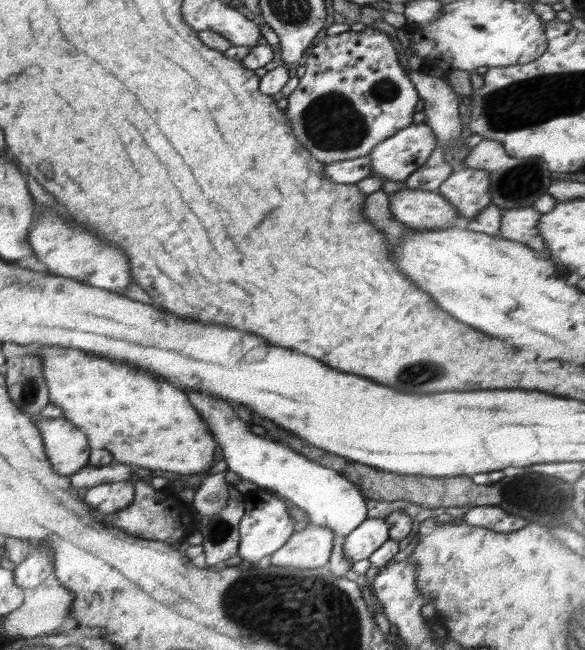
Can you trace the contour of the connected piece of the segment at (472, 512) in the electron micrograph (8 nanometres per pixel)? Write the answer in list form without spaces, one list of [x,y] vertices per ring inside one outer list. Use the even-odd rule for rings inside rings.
[[[475,506],[465,511],[464,523],[470,526],[482,526],[494,532],[508,534],[524,528],[528,522],[518,522],[512,514],[506,514],[500,506]]]

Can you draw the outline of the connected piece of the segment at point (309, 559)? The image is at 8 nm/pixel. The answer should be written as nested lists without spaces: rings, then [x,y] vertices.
[[[309,523],[303,530],[294,532],[284,546],[270,555],[272,566],[294,569],[324,567],[333,546],[334,532],[330,528]]]

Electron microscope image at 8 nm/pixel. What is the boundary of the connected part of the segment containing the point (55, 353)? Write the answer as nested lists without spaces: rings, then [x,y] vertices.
[[[58,345],[33,349],[42,358],[49,402],[60,406],[60,417],[86,432],[90,448],[104,448],[122,464],[138,464],[166,472],[192,474],[217,463],[212,448],[216,452],[219,444],[212,432],[208,432],[209,426],[200,420],[199,412],[188,400],[184,402],[182,390],[126,361]]]

